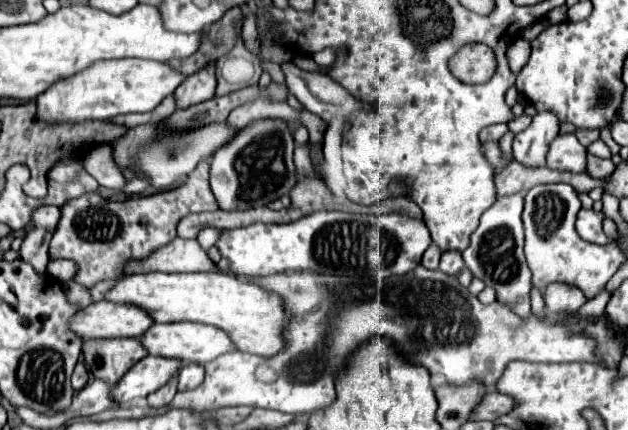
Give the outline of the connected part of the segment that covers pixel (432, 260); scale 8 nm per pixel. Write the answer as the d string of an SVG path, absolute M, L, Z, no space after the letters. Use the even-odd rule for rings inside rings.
M431 243L429 249L425 251L423 259L421 259L421 265L423 265L425 269L437 269L437 265L439 265L439 257L441 257L439 247L437 247L435 243Z

